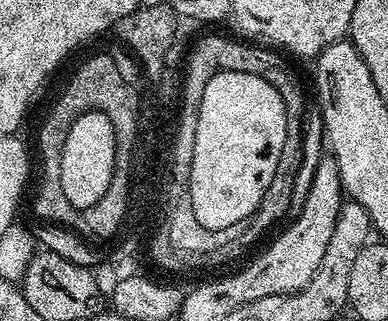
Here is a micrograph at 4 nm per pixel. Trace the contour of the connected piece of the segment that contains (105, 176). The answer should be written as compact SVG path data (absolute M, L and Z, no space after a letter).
M88 112L79 118L67 130L61 151L59 178L63 186L63 194L67 194L67 202L79 209L90 208L107 194L107 186L111 186L111 178L115 170L116 138L111 119L102 112Z

